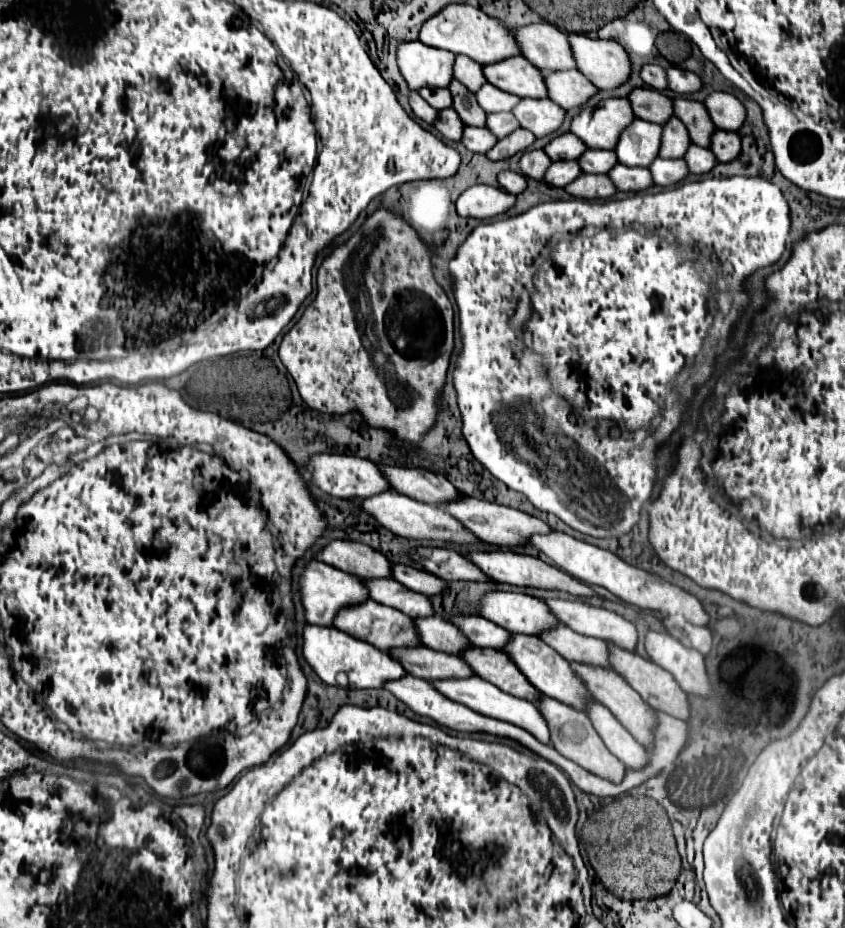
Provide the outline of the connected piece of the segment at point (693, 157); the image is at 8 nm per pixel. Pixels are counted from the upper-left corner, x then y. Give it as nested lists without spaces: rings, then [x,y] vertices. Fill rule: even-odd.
[[[693,144],[685,154],[685,162],[691,174],[707,174],[717,164],[717,158],[709,148],[701,148]]]

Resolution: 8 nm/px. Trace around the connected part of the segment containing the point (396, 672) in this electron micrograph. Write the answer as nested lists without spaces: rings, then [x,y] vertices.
[[[305,626],[303,630],[303,656],[315,670],[315,674],[331,686],[337,686],[337,674],[343,672],[349,680],[347,688],[383,688],[389,680],[399,680],[407,672],[395,658],[387,652],[377,650],[375,646],[355,640],[353,636],[337,630],[337,628],[321,628],[321,626]]]

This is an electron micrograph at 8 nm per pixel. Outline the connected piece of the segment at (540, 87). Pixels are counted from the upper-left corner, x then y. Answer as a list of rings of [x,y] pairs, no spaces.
[[[513,56],[483,68],[487,82],[519,98],[547,98],[543,72],[523,56]]]

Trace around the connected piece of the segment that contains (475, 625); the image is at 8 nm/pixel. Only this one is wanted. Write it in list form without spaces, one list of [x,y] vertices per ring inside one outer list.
[[[457,616],[457,618],[451,618],[451,622],[459,630],[465,632],[465,636],[471,640],[473,646],[479,646],[479,648],[503,650],[513,636],[509,630],[505,630],[481,616]]]

